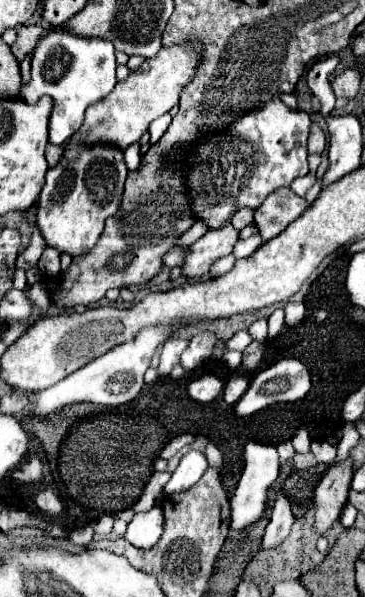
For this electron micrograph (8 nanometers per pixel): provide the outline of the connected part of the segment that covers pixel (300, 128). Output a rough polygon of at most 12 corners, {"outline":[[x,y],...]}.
{"outline":[[278,98],[188,156],[210,228],[306,176],[312,120]]}

